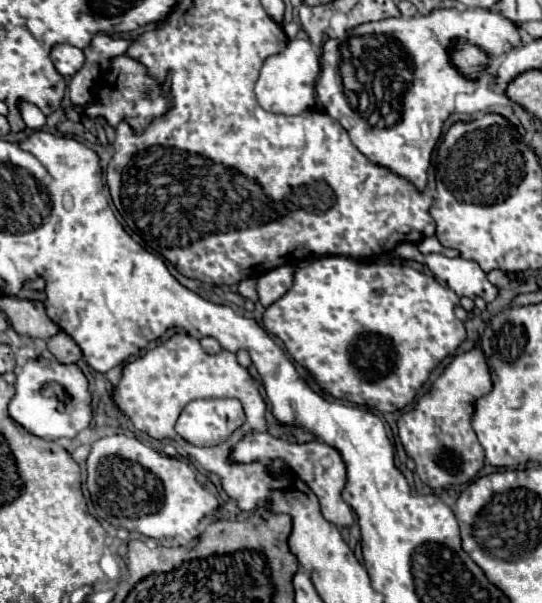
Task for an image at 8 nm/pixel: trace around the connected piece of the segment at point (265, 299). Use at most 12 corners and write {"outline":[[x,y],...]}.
{"outline":[[279,266],[257,278],[267,308],[293,286],[295,266]]}

